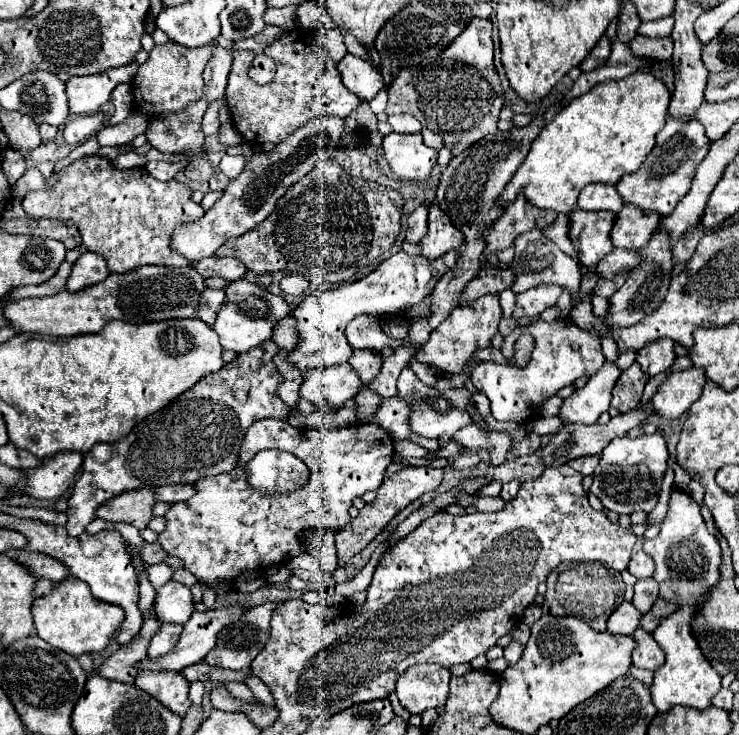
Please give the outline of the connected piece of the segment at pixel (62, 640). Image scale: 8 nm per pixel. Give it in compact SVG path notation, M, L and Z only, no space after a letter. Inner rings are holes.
M73 576L61 580L47 596L41 596L33 602L33 622L37 636L49 642L53 648L59 648L71 656L101 652L123 620L125 612L119 606L97 600L89 592L89 586Z

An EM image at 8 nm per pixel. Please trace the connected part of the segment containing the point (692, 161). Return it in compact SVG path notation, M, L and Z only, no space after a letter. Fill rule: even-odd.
M691 120L681 132L671 136L665 144L655 146L639 170L625 174L617 182L619 196L623 198L625 204L631 204L647 214L651 214L651 212L655 212L659 216L671 214L675 204L689 192L691 180L695 176L695 168L707 156L709 146L711 146L711 142L705 136L705 128L697 120Z

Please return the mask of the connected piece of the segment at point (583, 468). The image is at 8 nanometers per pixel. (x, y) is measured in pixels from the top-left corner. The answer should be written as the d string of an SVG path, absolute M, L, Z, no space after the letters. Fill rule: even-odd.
M583 456L583 458L571 460L571 468L575 468L575 470L577 470L579 474L583 474L583 476L593 474L593 470L595 470L597 464L599 464L599 458L597 458L597 456Z

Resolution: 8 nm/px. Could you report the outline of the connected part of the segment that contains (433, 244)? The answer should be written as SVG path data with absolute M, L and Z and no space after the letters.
M439 206L429 208L429 230L427 236L421 240L423 256L425 258L441 258L449 250L457 250L465 242L463 234L453 226L447 214Z

